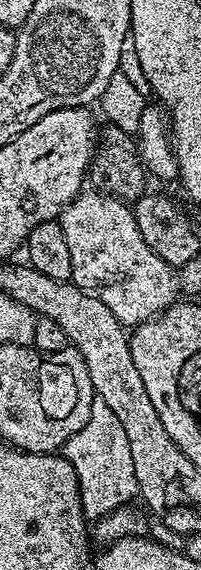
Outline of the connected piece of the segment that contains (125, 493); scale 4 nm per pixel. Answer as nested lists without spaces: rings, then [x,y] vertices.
[[[95,398],[86,425],[74,434],[63,446],[62,455],[74,467],[79,483],[80,501],[85,503],[86,493],[92,493],[92,509],[89,520],[97,521],[112,510],[129,504],[138,494],[137,479],[134,476],[134,461],[131,456],[129,439],[122,423],[99,398]]]

